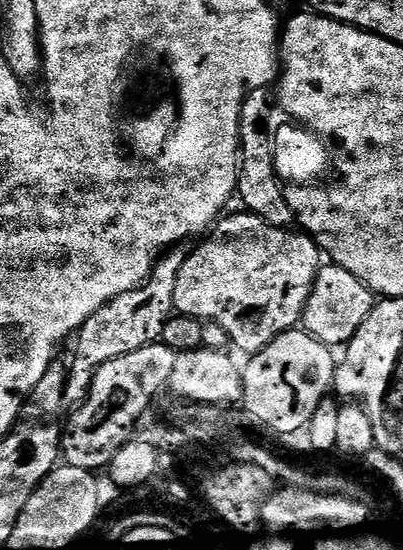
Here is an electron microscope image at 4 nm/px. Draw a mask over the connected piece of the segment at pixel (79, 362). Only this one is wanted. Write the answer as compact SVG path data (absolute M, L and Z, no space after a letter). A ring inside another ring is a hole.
M184 244L173 246L157 261L152 269L151 278L139 290L113 298L102 313L85 320L74 338L76 359L73 360L72 366L70 362L70 369L67 371L68 383L64 385L64 400L69 407L75 408L80 405L91 385L92 375L102 364L163 339L168 319L174 314L176 273L180 271L190 253L189 247L186 247Z

